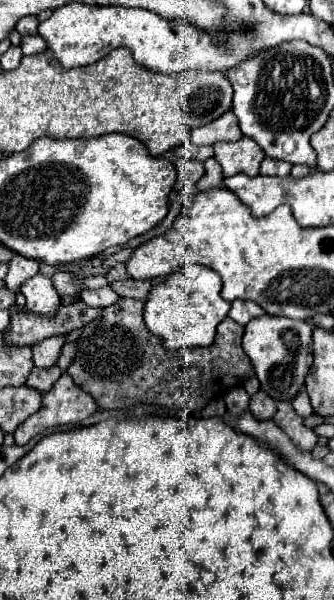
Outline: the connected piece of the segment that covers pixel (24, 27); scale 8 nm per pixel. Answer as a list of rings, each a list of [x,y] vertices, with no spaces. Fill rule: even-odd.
[[[26,16],[24,20],[18,20],[16,24],[16,30],[24,36],[24,34],[36,34],[36,28],[38,28],[38,16]]]

